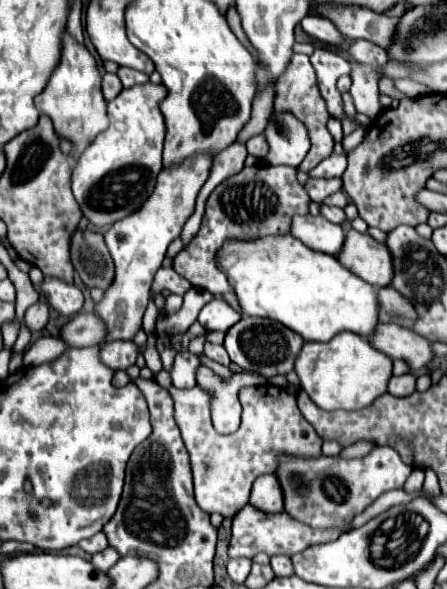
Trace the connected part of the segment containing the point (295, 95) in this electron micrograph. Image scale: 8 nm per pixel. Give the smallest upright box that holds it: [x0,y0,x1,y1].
[275,55,333,173]

